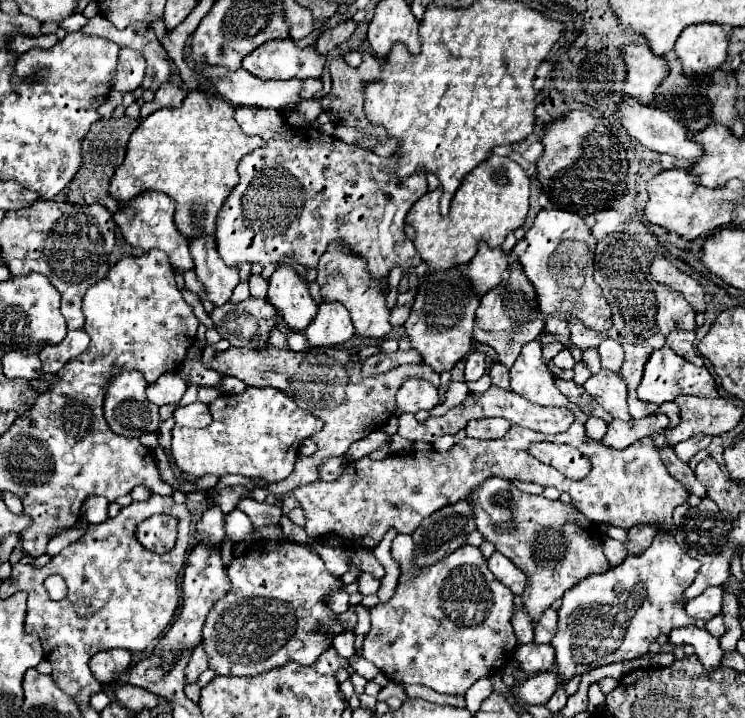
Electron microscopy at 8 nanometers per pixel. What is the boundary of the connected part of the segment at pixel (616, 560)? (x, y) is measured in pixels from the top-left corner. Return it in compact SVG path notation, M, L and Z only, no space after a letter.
M606 538L604 540L604 554L606 554L610 566L622 564L622 560L628 556L626 546L622 542L618 542L618 540L612 540L612 538Z

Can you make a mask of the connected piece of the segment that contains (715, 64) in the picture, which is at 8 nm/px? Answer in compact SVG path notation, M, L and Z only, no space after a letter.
M694 24L676 40L674 52L686 76L712 76L728 58L728 30L720 24Z

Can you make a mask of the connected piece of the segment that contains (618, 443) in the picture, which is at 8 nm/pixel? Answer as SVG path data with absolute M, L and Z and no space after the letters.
M652 414L640 420L612 420L608 424L608 432L602 438L602 444L612 446L612 448L626 448L630 444L634 444L636 440L648 436L648 434L656 434L668 428L668 416L666 414Z

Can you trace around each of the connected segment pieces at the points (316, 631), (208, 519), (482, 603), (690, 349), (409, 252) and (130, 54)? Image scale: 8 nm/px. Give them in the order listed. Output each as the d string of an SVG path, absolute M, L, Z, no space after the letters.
M264 540L254 546L258 548L230 560L230 592L214 604L204 624L202 644L208 654L208 664L216 674L256 676L288 662L310 666L320 658L322 652L328 650L330 634L344 632L344 628L336 622L336 614L324 604L328 594L342 586L342 582L326 570L322 558L312 548L288 540Z
M210 506L200 524L196 524L196 540L204 540L206 544L214 544L214 542L222 542L226 536L226 522L224 522L224 514L220 510L220 506Z
M398 534L392 540L392 558L400 564L396 592L388 602L368 608L372 628L362 642L362 656L380 668L382 674L386 674L396 684L420 684L440 694L464 696L476 680L496 672L514 658L518 646L510 624L514 594L508 586L494 578L486 566L486 558L478 548L464 544L436 564L416 568L412 556L412 536Z
M670 332L670 336L666 336L666 344L682 358L686 358L688 362L696 364L696 366L702 366L702 356L696 352L694 348L694 332Z
M238 106L236 110L236 120L238 124L242 126L242 131L248 135L258 135L264 141L266 146L264 148L258 148L254 152L250 152L250 156L244 156L238 164L238 174L240 174L240 182L238 186L234 188L234 192L230 192L230 196L226 198L224 206L222 206L222 212L218 214L218 230L216 230L216 246L218 246L218 254L222 256L222 260L230 266L238 266L240 262L258 262L262 266L266 264L272 264L272 262L278 262L280 258L288 256L288 258L294 258L298 264L302 266L312 266L316 268L320 256L326 252L326 246L334 240L344 240L344 244L364 256L368 260L368 270L372 276L378 276L378 278L386 278L388 272L394 268L394 266L402 266L404 270L412 268L412 266L418 266L420 264L420 256L418 256L418 250L414 248L412 240L406 238L404 234L404 218L408 214L408 210L412 208L412 204L424 196L428 192L428 184L426 184L426 174L422 170L416 170L412 176L406 176L406 178L398 178L394 176L394 170L398 168L398 158L396 156L388 156L388 158L382 158L378 154L374 154L372 150L364 150L364 148L358 148L358 146L352 146L352 144L344 144L342 140L334 138L334 136L324 136L320 130L312 130L310 126L308 128L292 128L286 124L286 118L280 110L268 110L268 108L256 108L256 106Z
M122 48L118 56L114 90L120 90L120 92L136 90L144 80L144 72L146 72L146 60L142 52L136 52L132 48Z

